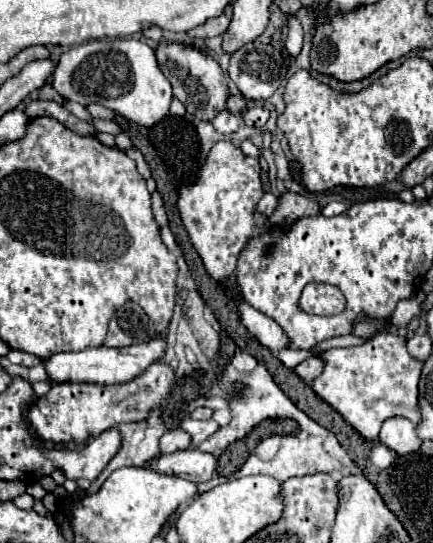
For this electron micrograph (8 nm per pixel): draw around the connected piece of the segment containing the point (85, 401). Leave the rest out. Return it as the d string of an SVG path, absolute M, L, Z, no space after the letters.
M152 363L142 375L122 385L98 385L98 383L52 383L44 397L38 397L30 409L30 423L44 441L86 441L88 435L100 435L102 431L116 427L118 423L142 421L154 407L160 407L170 393L176 373L164 363Z

